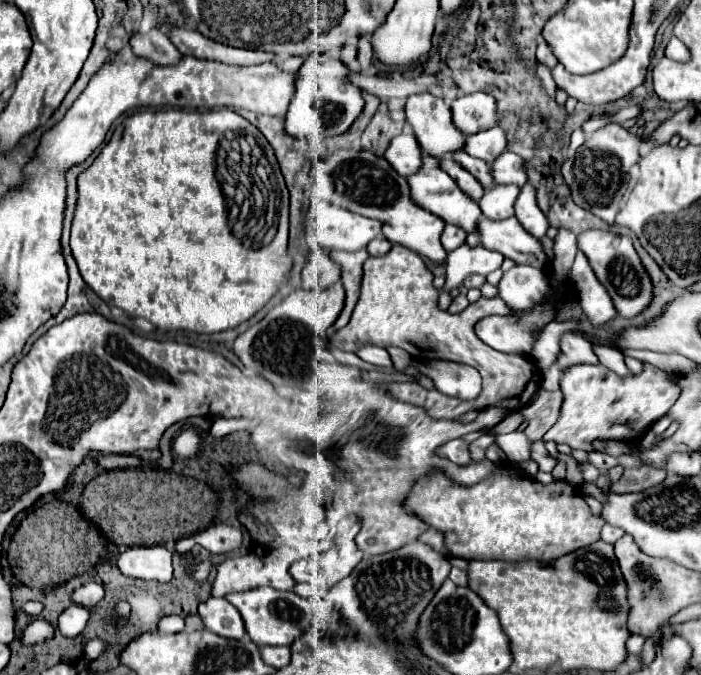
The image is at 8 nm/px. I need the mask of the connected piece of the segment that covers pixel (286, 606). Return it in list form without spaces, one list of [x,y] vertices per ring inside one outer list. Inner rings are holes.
[[[253,588],[247,592],[231,592],[225,598],[239,610],[239,614],[243,616],[247,634],[259,646],[289,646],[293,638],[297,638],[311,626],[321,628],[329,634],[345,634],[345,628],[337,618],[337,610],[333,610],[329,602],[315,602],[315,600],[301,598],[293,592],[281,592],[273,588]]]

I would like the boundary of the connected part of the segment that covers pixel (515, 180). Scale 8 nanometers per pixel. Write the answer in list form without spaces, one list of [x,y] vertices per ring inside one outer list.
[[[513,152],[501,154],[501,158],[497,158],[491,164],[491,170],[493,170],[495,184],[517,184],[517,186],[527,184],[525,160]]]

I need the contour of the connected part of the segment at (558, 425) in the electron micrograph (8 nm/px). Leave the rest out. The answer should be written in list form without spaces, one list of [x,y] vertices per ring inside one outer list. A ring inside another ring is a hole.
[[[577,364],[565,370],[559,386],[565,396],[561,416],[543,440],[553,440],[557,444],[563,442],[587,452],[591,452],[591,442],[597,438],[621,442],[637,440],[675,404],[681,394],[679,386],[671,384],[669,376],[651,364],[645,364],[641,374],[627,378],[617,376],[603,364]]]

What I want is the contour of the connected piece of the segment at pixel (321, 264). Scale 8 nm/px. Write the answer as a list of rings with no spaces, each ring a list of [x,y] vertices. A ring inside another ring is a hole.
[[[313,246],[301,270],[301,286],[305,290],[325,290],[341,280],[341,266],[331,260],[329,250]]]

